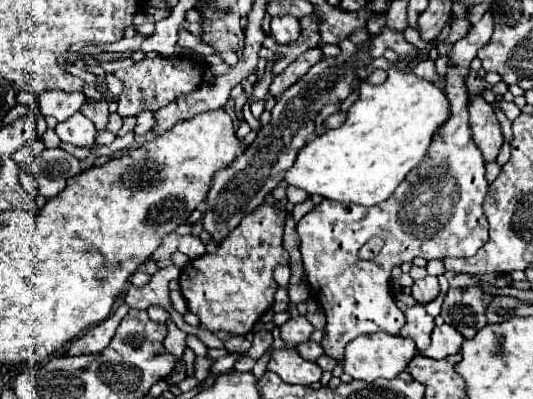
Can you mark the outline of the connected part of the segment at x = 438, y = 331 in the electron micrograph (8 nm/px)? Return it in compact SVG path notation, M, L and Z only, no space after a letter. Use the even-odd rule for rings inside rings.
M442 324L434 328L432 344L422 354L428 358L436 358L436 360L446 358L450 354L458 354L462 342L464 342L464 336L456 332L456 328L452 328L450 324Z

